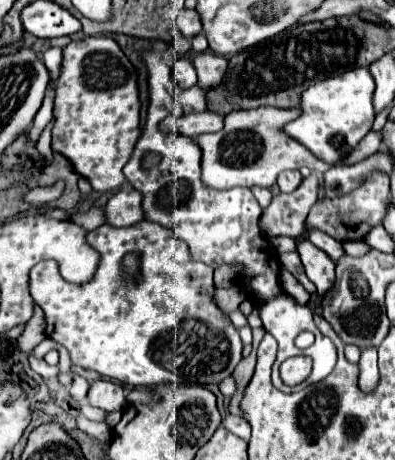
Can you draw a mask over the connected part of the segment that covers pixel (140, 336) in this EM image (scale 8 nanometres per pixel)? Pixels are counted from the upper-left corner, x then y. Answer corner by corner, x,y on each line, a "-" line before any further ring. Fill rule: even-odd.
141,220
139,224
135,226
127,226
127,228
113,228
113,226
99,226
91,232
87,232
85,236
87,244
91,248
95,248
101,256
99,260
99,266
93,274
93,278
87,282
87,284
71,284
71,282
65,282
59,273
58,264
54,260
43,260
39,264
33,266
31,270
31,288
33,288
33,300
35,304
39,304
45,312
45,318
47,318
47,328
45,328
45,334
55,340
57,344
65,346
69,356
71,356
71,364
73,366
81,366
81,368
87,368
87,370
95,370
97,374
101,376
107,376
111,380
117,380
121,384
129,384
129,386
159,386
159,384
165,384
165,382
171,382
171,384
219,384
223,378
231,376
235,366
239,364
241,360
241,350
243,350
243,344
241,344
241,338
239,338
239,332
237,328
231,324
229,316
223,314
217,304
213,302
213,290
215,290
215,284
213,284
213,268
209,268
207,264
203,262
193,262
191,256
189,256
189,250
187,250
187,244
183,244
183,240
175,238
173,232
169,228
161,228
159,224
153,224
149,220
-
129,252
139,252
141,254
141,278
139,282
131,282
123,276
121,272
121,260
125,254

